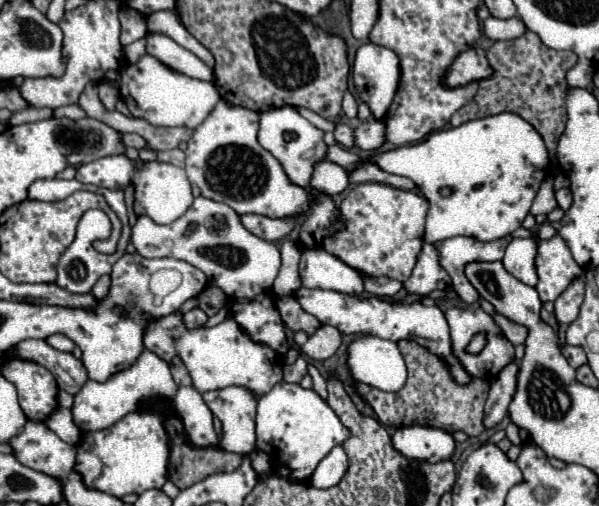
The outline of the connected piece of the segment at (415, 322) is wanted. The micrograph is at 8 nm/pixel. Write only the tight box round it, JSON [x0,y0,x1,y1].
[294,288,472,384]

